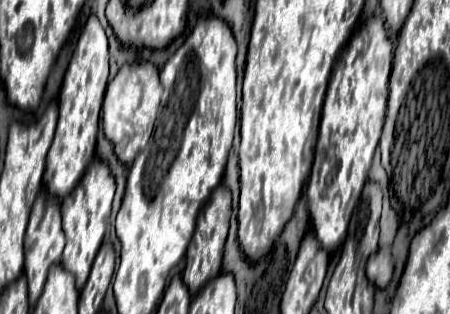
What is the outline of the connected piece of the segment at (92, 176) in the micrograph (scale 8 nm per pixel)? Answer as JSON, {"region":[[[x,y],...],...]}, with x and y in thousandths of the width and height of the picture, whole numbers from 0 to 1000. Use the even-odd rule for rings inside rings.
{"region":[[[207,513],[180,570],[180,583],[167,596],[167,608],[140,634],[136,646],[136,678],[140,678],[140,736],[149,748],[149,780],[140,799],[140,831],[136,844],[167,876],[171,889],[171,920],[189,914],[207,825],[229,774],[229,748],[242,710],[247,685],[247,640],[256,621],[256,570],[247,564],[247,545],[238,525]]]}

